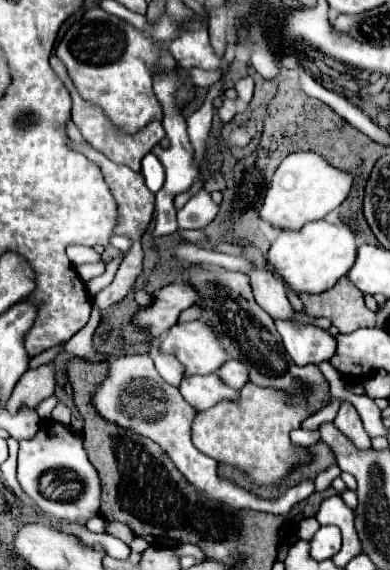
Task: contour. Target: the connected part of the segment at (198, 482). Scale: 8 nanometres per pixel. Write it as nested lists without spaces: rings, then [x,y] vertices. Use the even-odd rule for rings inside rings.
[[[127,355],[121,359],[108,358],[109,377],[103,381],[103,385],[95,391],[93,405],[99,411],[99,415],[119,427],[131,429],[137,435],[149,437],[155,443],[161,445],[161,449],[173,459],[175,467],[187,477],[187,481],[203,495],[207,495],[211,501],[215,501],[221,507],[229,509],[253,509],[253,511],[265,511],[273,515],[289,515],[289,511],[305,501],[313,493],[313,483],[303,481],[297,487],[289,487],[283,497],[277,501],[265,501],[255,497],[253,493],[247,493],[241,487],[235,487],[231,481],[217,477],[217,461],[203,455],[193,443],[191,443],[191,421],[195,417],[195,409],[183,401],[177,387],[171,387],[163,381],[163,377],[157,373],[153,361],[149,355]]]

